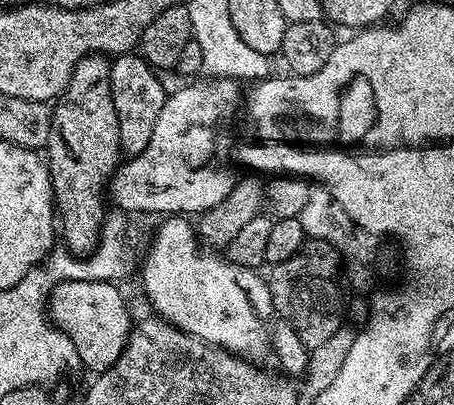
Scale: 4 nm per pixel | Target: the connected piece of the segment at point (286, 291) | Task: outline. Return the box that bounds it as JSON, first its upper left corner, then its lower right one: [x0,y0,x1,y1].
[269,238,344,351]

